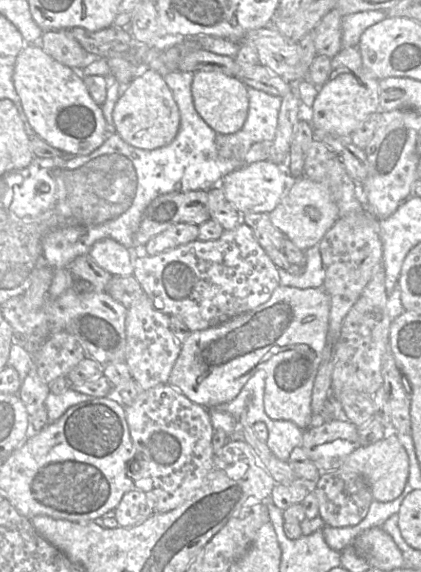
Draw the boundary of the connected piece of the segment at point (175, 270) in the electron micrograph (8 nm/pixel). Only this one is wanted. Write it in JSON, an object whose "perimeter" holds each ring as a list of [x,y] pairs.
{"perimeter":[[[243,222],[234,229],[225,230],[216,240],[196,239],[154,256],[145,255],[140,250],[133,251],[135,254],[133,276],[140,283],[155,309],[169,316],[177,316],[191,332],[217,326],[255,309],[267,302],[281,285],[279,269],[256,240],[252,229]]]}

